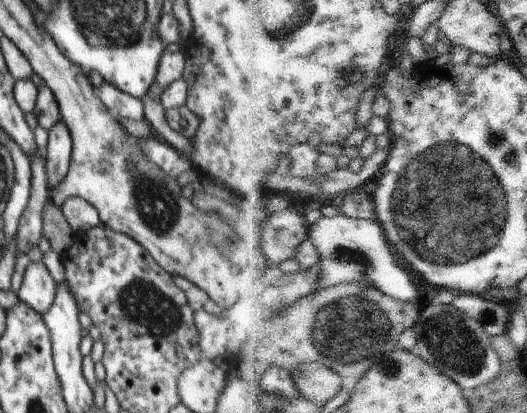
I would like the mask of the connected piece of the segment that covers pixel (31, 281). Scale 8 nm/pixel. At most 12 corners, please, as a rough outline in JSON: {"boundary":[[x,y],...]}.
{"boundary":[[43,261],[25,268],[18,300],[39,314],[53,304],[55,281]]}

